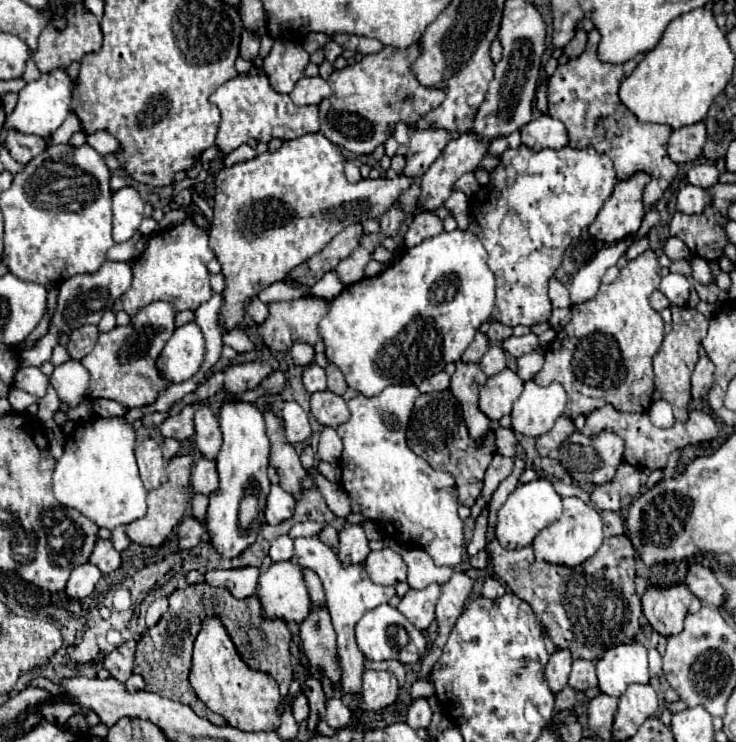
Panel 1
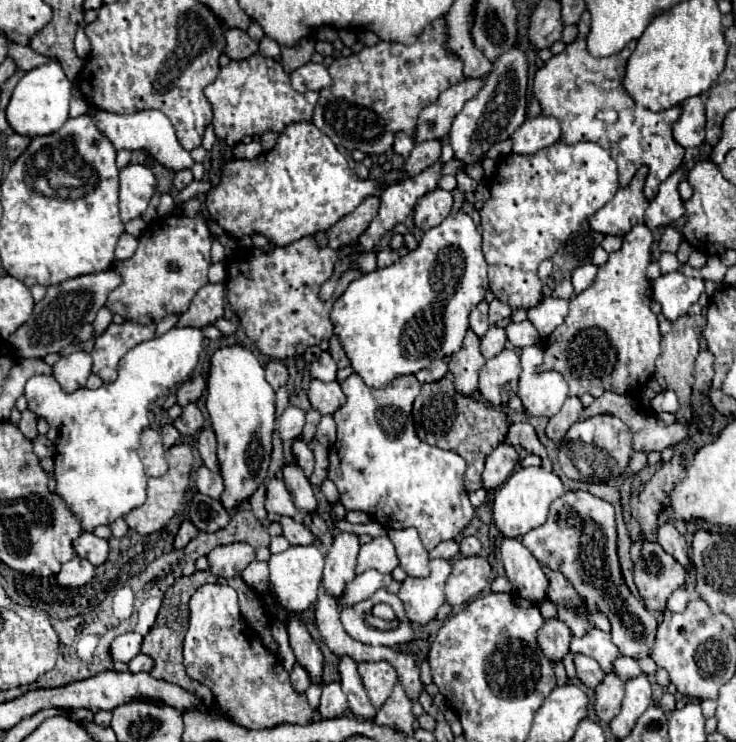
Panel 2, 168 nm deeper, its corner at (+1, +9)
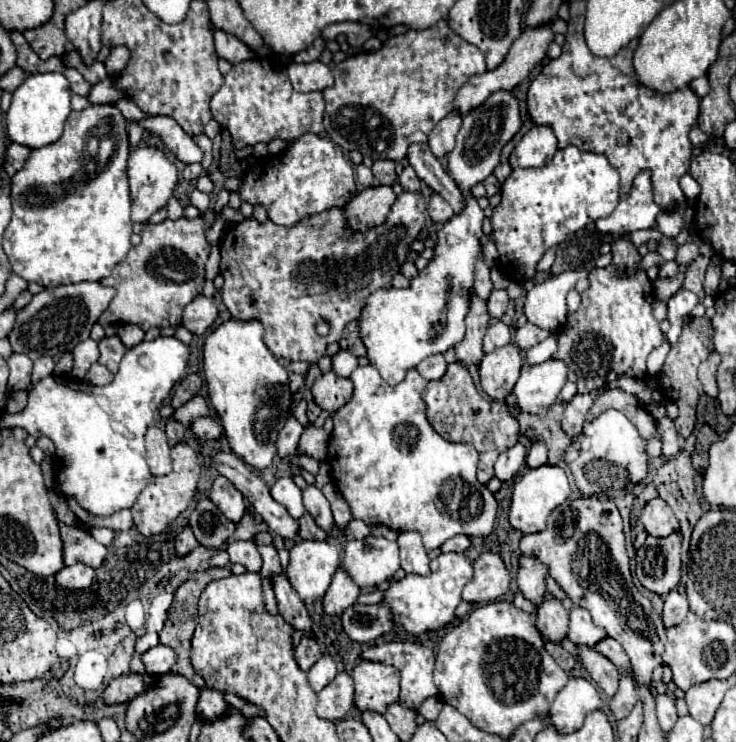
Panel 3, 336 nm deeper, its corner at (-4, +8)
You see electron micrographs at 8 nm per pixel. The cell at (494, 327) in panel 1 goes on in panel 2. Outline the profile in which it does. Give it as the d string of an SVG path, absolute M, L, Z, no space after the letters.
M493 298L493 302L489 304L489 322L497 324L499 320L505 320L511 316L511 308L507 302L501 302L499 298Z

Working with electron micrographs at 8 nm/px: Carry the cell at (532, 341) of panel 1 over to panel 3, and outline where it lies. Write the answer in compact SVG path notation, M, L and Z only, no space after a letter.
M526 323L524 327L518 327L518 329L516 329L516 337L514 337L514 339L516 339L516 345L526 351L526 349L530 349L532 345L544 341L548 335L550 335L548 331L540 329L540 327L532 325L532 323Z

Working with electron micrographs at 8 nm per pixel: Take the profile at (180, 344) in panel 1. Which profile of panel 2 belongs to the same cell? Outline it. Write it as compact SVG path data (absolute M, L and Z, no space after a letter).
M171 328L163 336L151 338L137 344L119 360L119 376L115 382L103 384L97 390L79 388L75 392L65 392L53 376L31 376L25 384L25 398L29 410L37 418L45 418L51 428L59 430L55 442L55 480L57 494L65 500L69 510L79 518L81 528L91 532L101 524L111 524L119 516L127 516L133 508L139 508L147 498L147 476L143 464L137 456L139 436L149 426L149 404L159 396L167 394L177 384L185 382L199 362L203 344L203 334L199 328Z

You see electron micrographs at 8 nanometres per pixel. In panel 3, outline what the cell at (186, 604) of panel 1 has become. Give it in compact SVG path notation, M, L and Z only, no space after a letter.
M208 567L208 569L200 569L200 571L192 573L192 577L186 579L186 581L178 587L178 591L174 593L174 603L172 603L172 607L170 607L170 611L168 611L168 619L166 619L166 623L164 623L164 629L160 631L160 643L166 645L166 647L170 647L170 649L174 649L176 655L178 655L178 659L176 659L176 663L172 665L170 673L172 673L172 675L182 675L182 677L186 677L186 679L188 679L190 683L194 683L198 689L204 689L204 687L206 687L206 681L204 681L200 675L196 675L194 669L192 669L192 665L190 665L190 639L192 639L192 633L194 633L194 627L196 627L196 617L198 617L198 597L200 597L200 593L204 591L204 587L206 587L210 581L222 579L222 577L230 577L230 569L228 569L228 567Z

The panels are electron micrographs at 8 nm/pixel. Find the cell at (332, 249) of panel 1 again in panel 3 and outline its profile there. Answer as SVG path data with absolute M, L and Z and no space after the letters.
M378 185L362 189L344 209L346 227L358 233L366 233L368 229L382 225L396 195L390 185Z

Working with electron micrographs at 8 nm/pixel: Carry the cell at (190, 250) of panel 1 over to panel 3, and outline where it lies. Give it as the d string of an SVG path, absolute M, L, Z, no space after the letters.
M180 217L176 221L166 219L158 225L144 225L142 243L132 247L126 259L116 265L114 273L100 281L116 287L114 299L100 317L100 325L134 323L142 331L150 327L178 327L184 307L202 293L208 255L210 243L202 217Z

